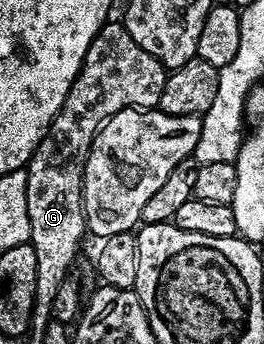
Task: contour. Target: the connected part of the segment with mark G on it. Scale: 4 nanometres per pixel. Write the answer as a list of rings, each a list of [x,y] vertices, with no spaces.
[[[106,21],[101,28],[101,33],[97,35],[96,40],[91,44],[91,48],[87,52],[85,62],[81,66],[80,72],[77,73],[77,79],[71,84],[71,88],[67,92],[67,100],[63,104],[63,108],[55,116],[53,123],[49,125],[49,130],[45,133],[45,138],[37,146],[37,151],[33,153],[32,158],[27,163],[27,188],[25,195],[27,196],[27,216],[29,217],[29,242],[35,248],[35,260],[37,261],[37,279],[35,280],[35,300],[33,301],[33,321],[32,325],[38,328],[44,328],[51,321],[50,310],[52,308],[52,298],[59,290],[59,286],[63,284],[65,278],[70,277],[73,266],[73,260],[77,256],[77,249],[81,246],[81,237],[86,237],[87,227],[85,225],[85,201],[81,193],[83,192],[83,180],[85,179],[85,162],[89,158],[89,150],[93,146],[93,140],[97,136],[97,131],[105,125],[105,122],[113,114],[118,114],[126,108],[153,108],[161,101],[161,93],[165,87],[165,79],[167,71],[165,65],[159,60],[155,60],[155,56],[151,56],[151,52],[143,52],[143,48],[139,48],[139,44],[135,44],[135,40],[131,40],[131,36],[125,31],[124,25],[120,21]]]

